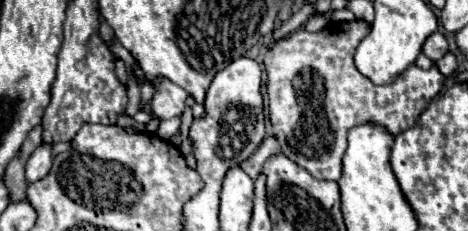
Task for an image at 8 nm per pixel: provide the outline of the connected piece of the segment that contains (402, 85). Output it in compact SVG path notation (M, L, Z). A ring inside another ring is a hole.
M364 20L330 22L316 34L300 28L276 40L264 56L274 136L284 156L306 168L314 178L338 180L342 176L342 156L350 128L370 122L384 126L396 136L416 124L420 112L424 112L428 102L446 84L446 76L442 76L436 66L430 70L410 66L390 86L374 86L354 66L354 50L368 32L370 24Z

